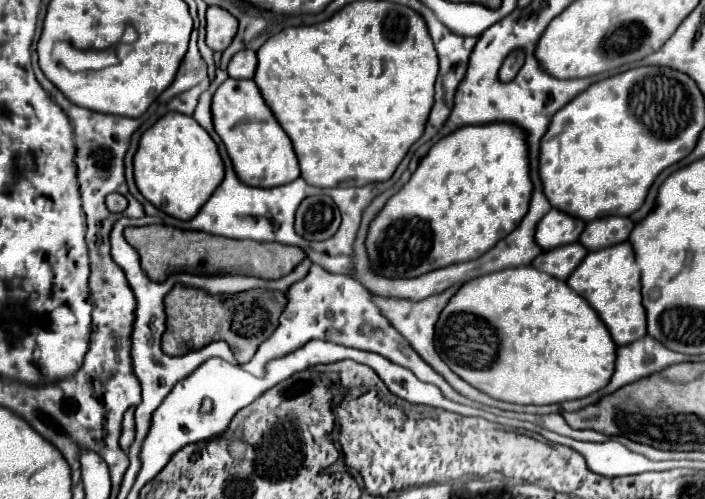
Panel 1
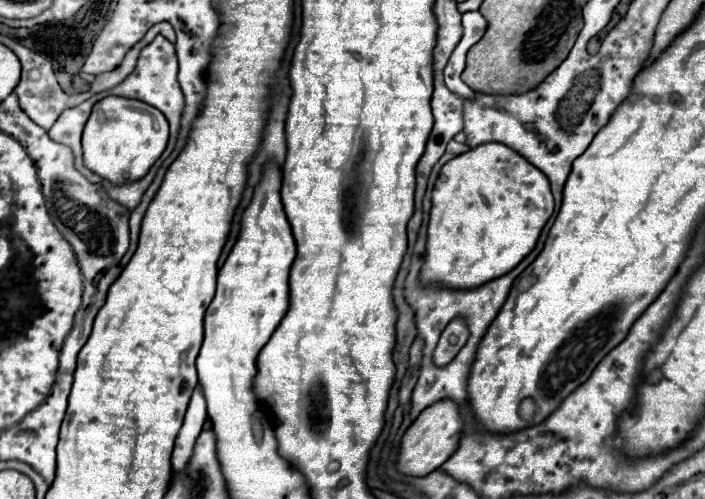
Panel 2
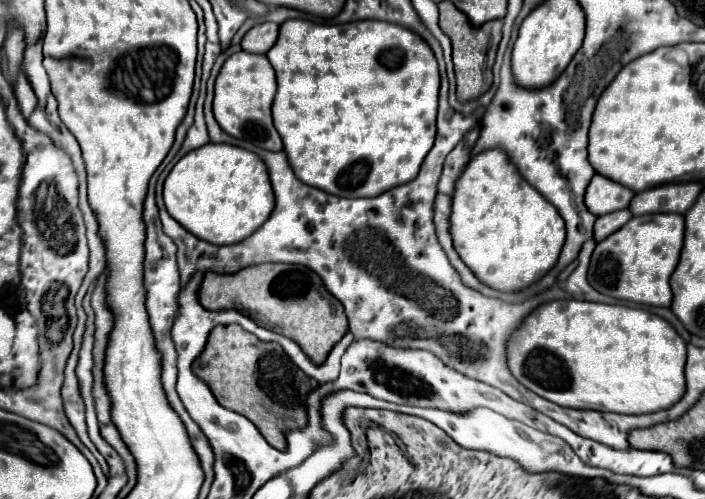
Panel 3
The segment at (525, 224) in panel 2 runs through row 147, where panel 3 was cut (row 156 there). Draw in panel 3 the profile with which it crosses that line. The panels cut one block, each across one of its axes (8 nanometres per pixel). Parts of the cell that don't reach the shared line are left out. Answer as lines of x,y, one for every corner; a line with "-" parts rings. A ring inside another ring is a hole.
488,150
468,162
452,198
454,248
474,276
500,292
520,292
542,280
560,258
566,226
558,210
534,190
502,150

